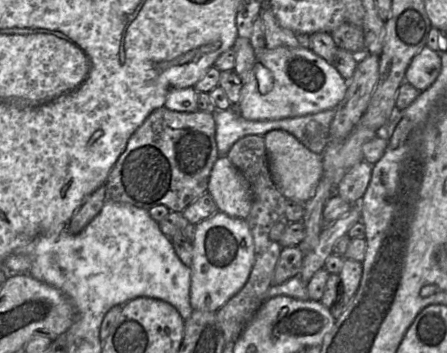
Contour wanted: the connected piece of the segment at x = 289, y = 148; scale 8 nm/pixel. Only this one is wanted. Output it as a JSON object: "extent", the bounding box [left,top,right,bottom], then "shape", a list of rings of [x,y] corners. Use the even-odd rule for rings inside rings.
{"extent":[263,130,323,204],"shape":[[[273,130],[263,137],[275,185],[286,199],[305,204],[313,196],[323,174],[321,155],[311,152],[286,131]]]}

